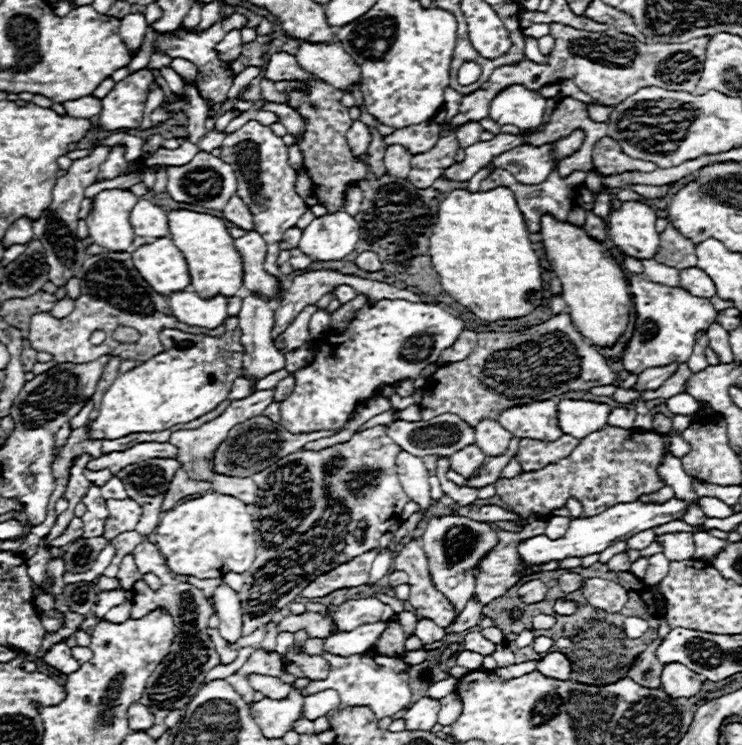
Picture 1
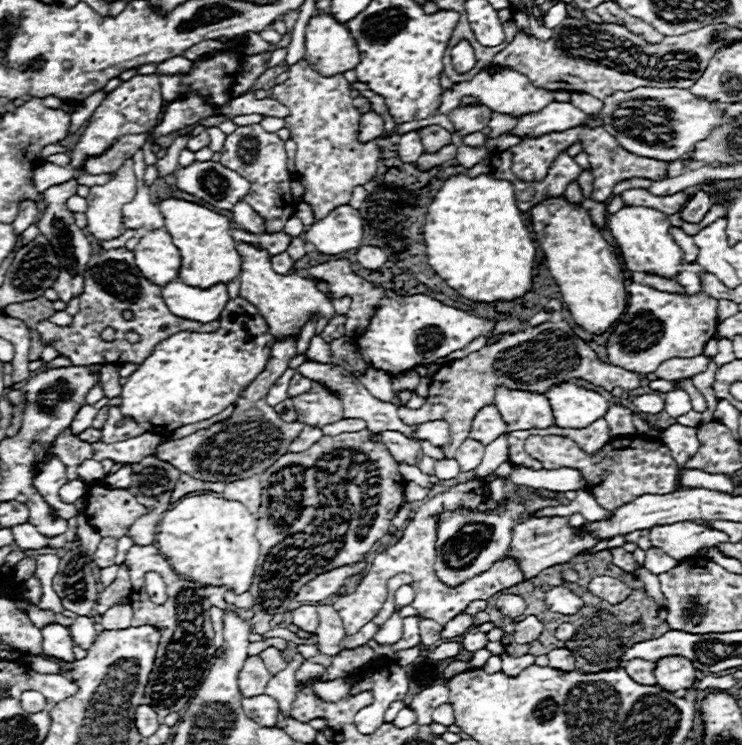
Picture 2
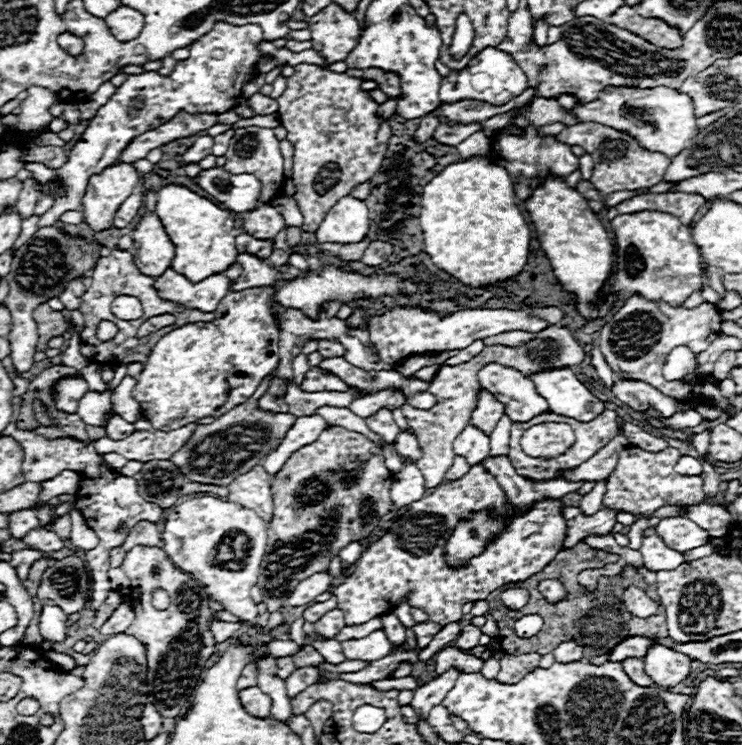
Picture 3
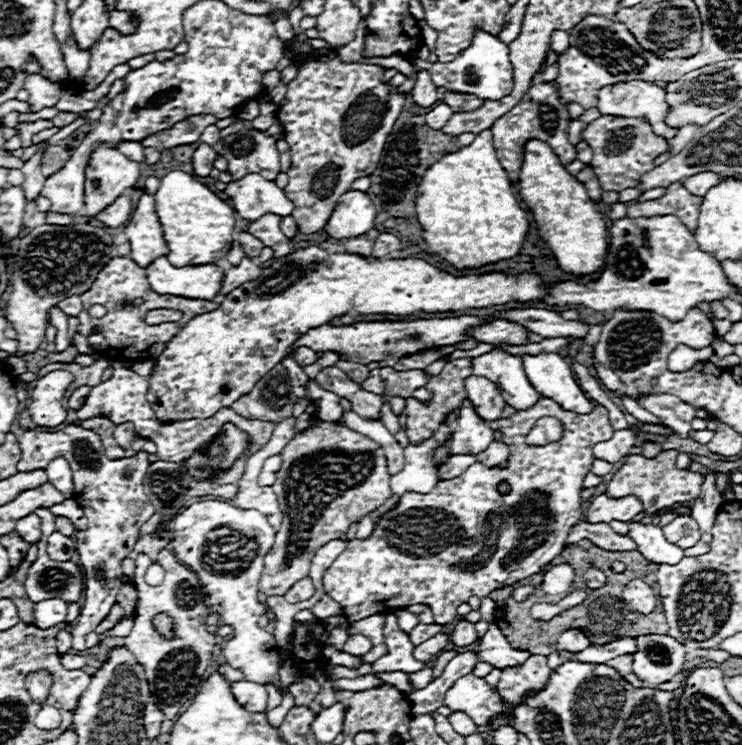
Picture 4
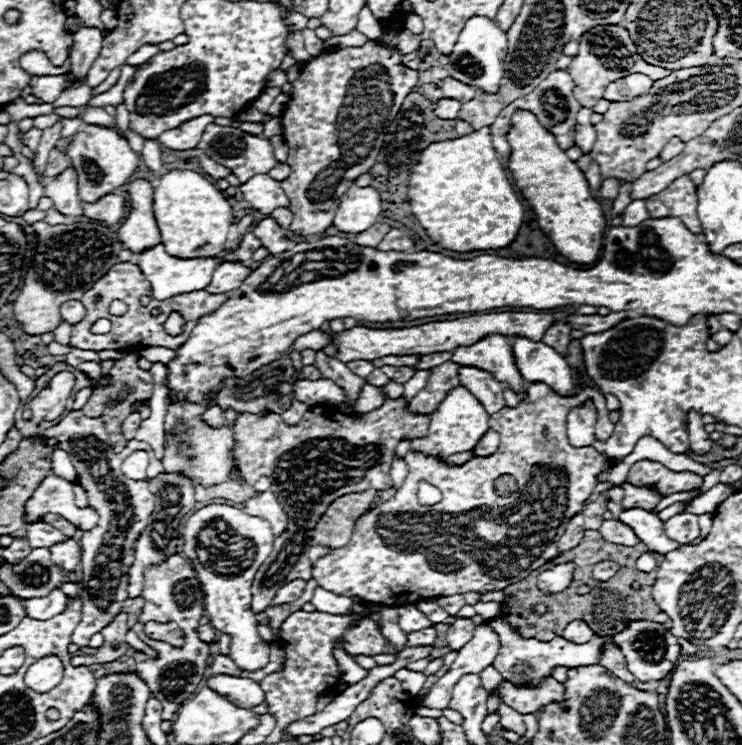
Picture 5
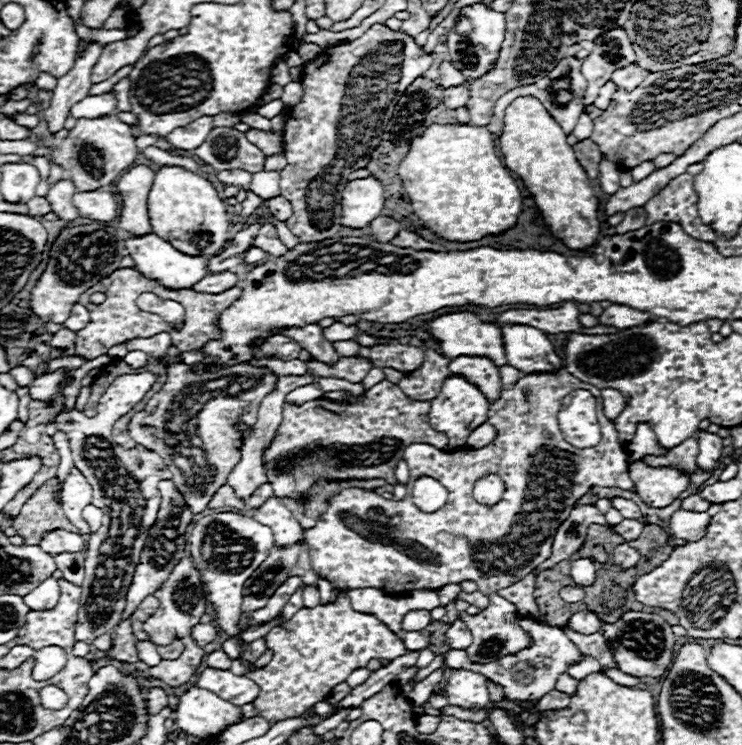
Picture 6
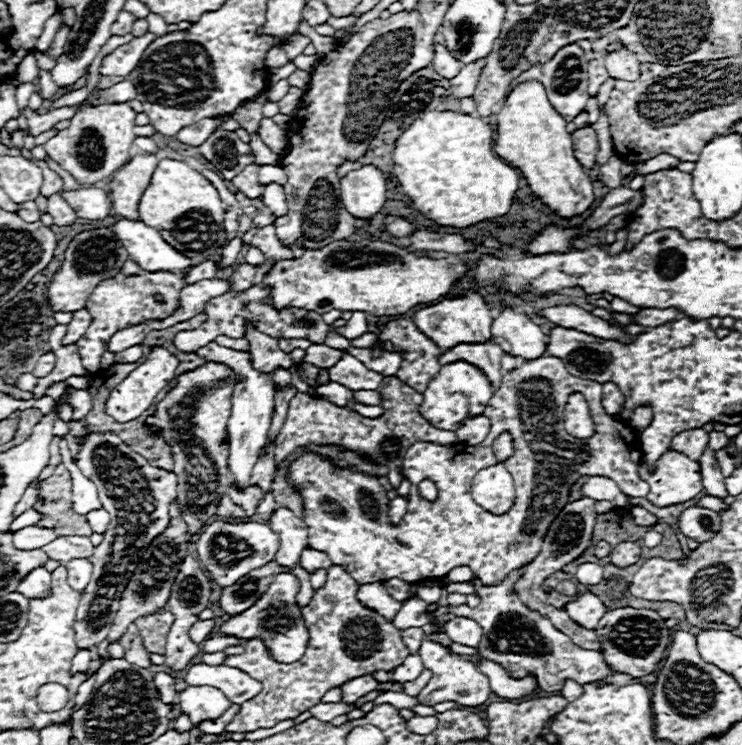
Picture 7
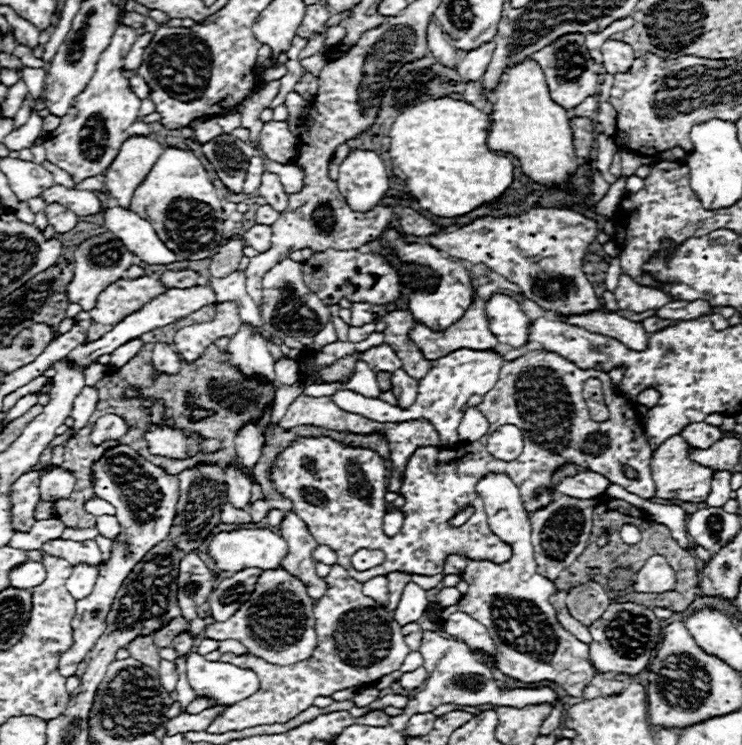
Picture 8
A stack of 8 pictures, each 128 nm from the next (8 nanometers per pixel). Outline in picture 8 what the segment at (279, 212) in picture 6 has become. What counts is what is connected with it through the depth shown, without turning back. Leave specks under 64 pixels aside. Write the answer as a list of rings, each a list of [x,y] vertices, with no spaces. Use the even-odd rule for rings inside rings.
[[[264,174],[262,176],[262,184],[260,184],[260,196],[266,200],[266,204],[270,204],[274,210],[282,212],[288,206],[288,194],[284,192],[284,186],[280,184],[276,174]]]

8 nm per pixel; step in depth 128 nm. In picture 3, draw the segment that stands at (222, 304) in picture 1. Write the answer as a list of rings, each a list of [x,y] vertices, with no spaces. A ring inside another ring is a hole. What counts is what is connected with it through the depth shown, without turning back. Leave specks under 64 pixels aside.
[[[168,268],[160,278],[154,280],[154,288],[162,300],[196,308],[200,312],[214,312],[220,300],[230,294],[230,280],[224,274],[218,274],[192,284],[182,274]]]

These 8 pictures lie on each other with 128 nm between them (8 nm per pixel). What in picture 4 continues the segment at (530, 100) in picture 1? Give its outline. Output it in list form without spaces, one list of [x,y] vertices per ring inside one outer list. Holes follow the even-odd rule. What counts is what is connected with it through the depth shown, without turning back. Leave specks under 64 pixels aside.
[[[476,32],[472,46],[466,52],[462,52],[462,56],[458,56],[458,60],[454,60],[450,64],[429,63],[419,57],[414,58],[410,63],[412,66],[430,70],[436,86],[442,86],[450,92],[474,94],[480,100],[500,100],[500,98],[508,96],[514,88],[514,80],[512,80],[514,68],[508,58],[508,46],[502,44],[496,36],[490,36],[486,32]]]

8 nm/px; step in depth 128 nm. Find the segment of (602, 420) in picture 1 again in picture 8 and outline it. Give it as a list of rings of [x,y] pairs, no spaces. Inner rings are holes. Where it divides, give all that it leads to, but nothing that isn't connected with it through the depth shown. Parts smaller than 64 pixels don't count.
[[[494,294],[486,302],[486,316],[490,332],[498,338],[500,344],[508,344],[512,348],[520,348],[528,338],[530,318],[522,312],[516,300],[504,294]]]

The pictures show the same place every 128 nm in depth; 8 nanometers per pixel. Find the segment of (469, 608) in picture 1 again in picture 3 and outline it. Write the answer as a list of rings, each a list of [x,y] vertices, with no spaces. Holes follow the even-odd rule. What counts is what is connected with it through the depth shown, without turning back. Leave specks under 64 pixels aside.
[[[450,622],[450,624],[446,624],[440,632],[438,632],[438,636],[434,636],[434,640],[426,646],[426,648],[422,648],[420,650],[420,660],[430,660],[436,652],[440,652],[444,646],[448,646],[450,642],[454,642],[456,638],[458,638],[458,634],[460,634],[460,630],[462,630],[462,626],[460,626],[460,622]]]

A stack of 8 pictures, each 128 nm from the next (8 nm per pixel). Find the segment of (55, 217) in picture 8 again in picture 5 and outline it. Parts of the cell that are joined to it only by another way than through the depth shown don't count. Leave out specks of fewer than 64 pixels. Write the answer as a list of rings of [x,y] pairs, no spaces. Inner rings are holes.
[[[68,166],[62,174],[50,178],[44,186],[44,194],[54,202],[54,208],[64,216],[82,216],[82,200],[78,196],[78,174]]]

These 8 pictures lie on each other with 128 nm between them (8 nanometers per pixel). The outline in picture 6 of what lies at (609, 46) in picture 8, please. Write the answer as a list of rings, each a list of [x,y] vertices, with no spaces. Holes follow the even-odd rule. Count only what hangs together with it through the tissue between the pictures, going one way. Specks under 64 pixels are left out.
[[[632,64],[632,66],[626,66],[626,68],[616,70],[616,72],[612,74],[612,82],[614,82],[616,86],[624,88],[626,92],[632,92],[636,86],[642,84],[644,74],[646,74],[646,72],[644,72],[640,66]]]

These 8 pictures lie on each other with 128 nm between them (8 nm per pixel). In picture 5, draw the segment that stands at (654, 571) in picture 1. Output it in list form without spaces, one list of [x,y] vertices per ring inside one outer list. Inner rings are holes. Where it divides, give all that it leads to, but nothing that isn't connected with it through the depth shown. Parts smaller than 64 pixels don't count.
[[[632,508],[632,510],[622,512],[618,520],[624,522],[626,526],[630,526],[634,530],[634,534],[638,536],[638,540],[644,542],[650,552],[658,552],[658,554],[666,556],[668,552],[680,548],[678,542],[670,540],[664,534],[664,522],[652,512],[646,512],[646,510],[640,510],[640,508]],[[706,513],[699,516],[699,526],[701,529],[701,535],[699,538],[697,538],[691,543],[692,545],[698,544],[707,536],[712,525],[712,519],[713,519],[712,513]]]

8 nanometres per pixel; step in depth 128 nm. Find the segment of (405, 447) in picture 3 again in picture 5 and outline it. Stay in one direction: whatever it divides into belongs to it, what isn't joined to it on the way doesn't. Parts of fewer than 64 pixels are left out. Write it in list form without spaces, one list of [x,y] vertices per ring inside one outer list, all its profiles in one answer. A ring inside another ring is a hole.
[[[366,384],[360,398],[358,398],[358,412],[376,410],[376,408],[380,408],[384,404],[384,400],[386,400],[386,394],[380,388],[374,388],[374,386]]]

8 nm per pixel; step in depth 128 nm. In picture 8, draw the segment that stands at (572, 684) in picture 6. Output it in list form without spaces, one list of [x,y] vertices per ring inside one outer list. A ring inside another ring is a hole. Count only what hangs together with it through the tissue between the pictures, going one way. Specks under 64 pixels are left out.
[[[596,674],[596,678],[584,688],[582,698],[594,698],[594,696],[610,696],[614,692],[622,692],[622,688],[626,688],[624,682],[620,680],[606,680],[602,674]]]

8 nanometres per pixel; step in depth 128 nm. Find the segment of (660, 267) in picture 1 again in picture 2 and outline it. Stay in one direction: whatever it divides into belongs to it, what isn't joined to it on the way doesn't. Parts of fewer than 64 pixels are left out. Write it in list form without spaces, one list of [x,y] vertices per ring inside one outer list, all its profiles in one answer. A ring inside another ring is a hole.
[[[682,270],[682,272],[676,276],[676,282],[678,282],[680,286],[684,286],[686,292],[690,292],[690,294],[700,292],[700,278],[698,278],[698,274],[694,274],[694,272]]]

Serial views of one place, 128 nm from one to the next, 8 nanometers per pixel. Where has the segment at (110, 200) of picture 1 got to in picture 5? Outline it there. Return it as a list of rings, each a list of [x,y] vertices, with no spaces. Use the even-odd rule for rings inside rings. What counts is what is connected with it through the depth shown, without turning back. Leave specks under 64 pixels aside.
[[[86,124],[84,130],[74,134],[74,142],[66,148],[66,154],[70,156],[72,166],[78,172],[78,190],[84,202],[98,202],[102,196],[126,184],[140,164],[140,158],[128,146],[128,140],[122,140],[116,134],[116,130],[92,126],[92,124]]]

